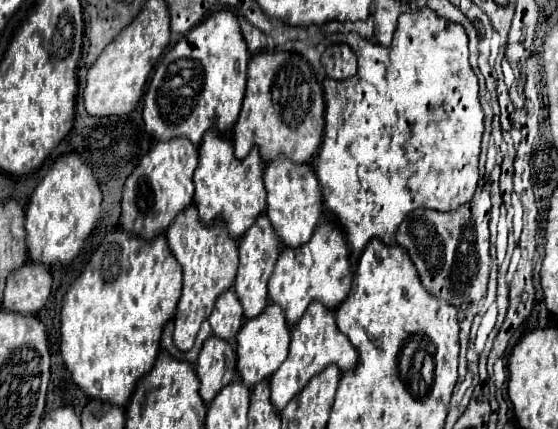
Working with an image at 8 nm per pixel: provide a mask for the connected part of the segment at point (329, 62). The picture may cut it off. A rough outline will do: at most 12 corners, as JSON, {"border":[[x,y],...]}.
{"border":[[330,45],[322,65],[332,79],[356,71],[356,55],[348,45]]}

